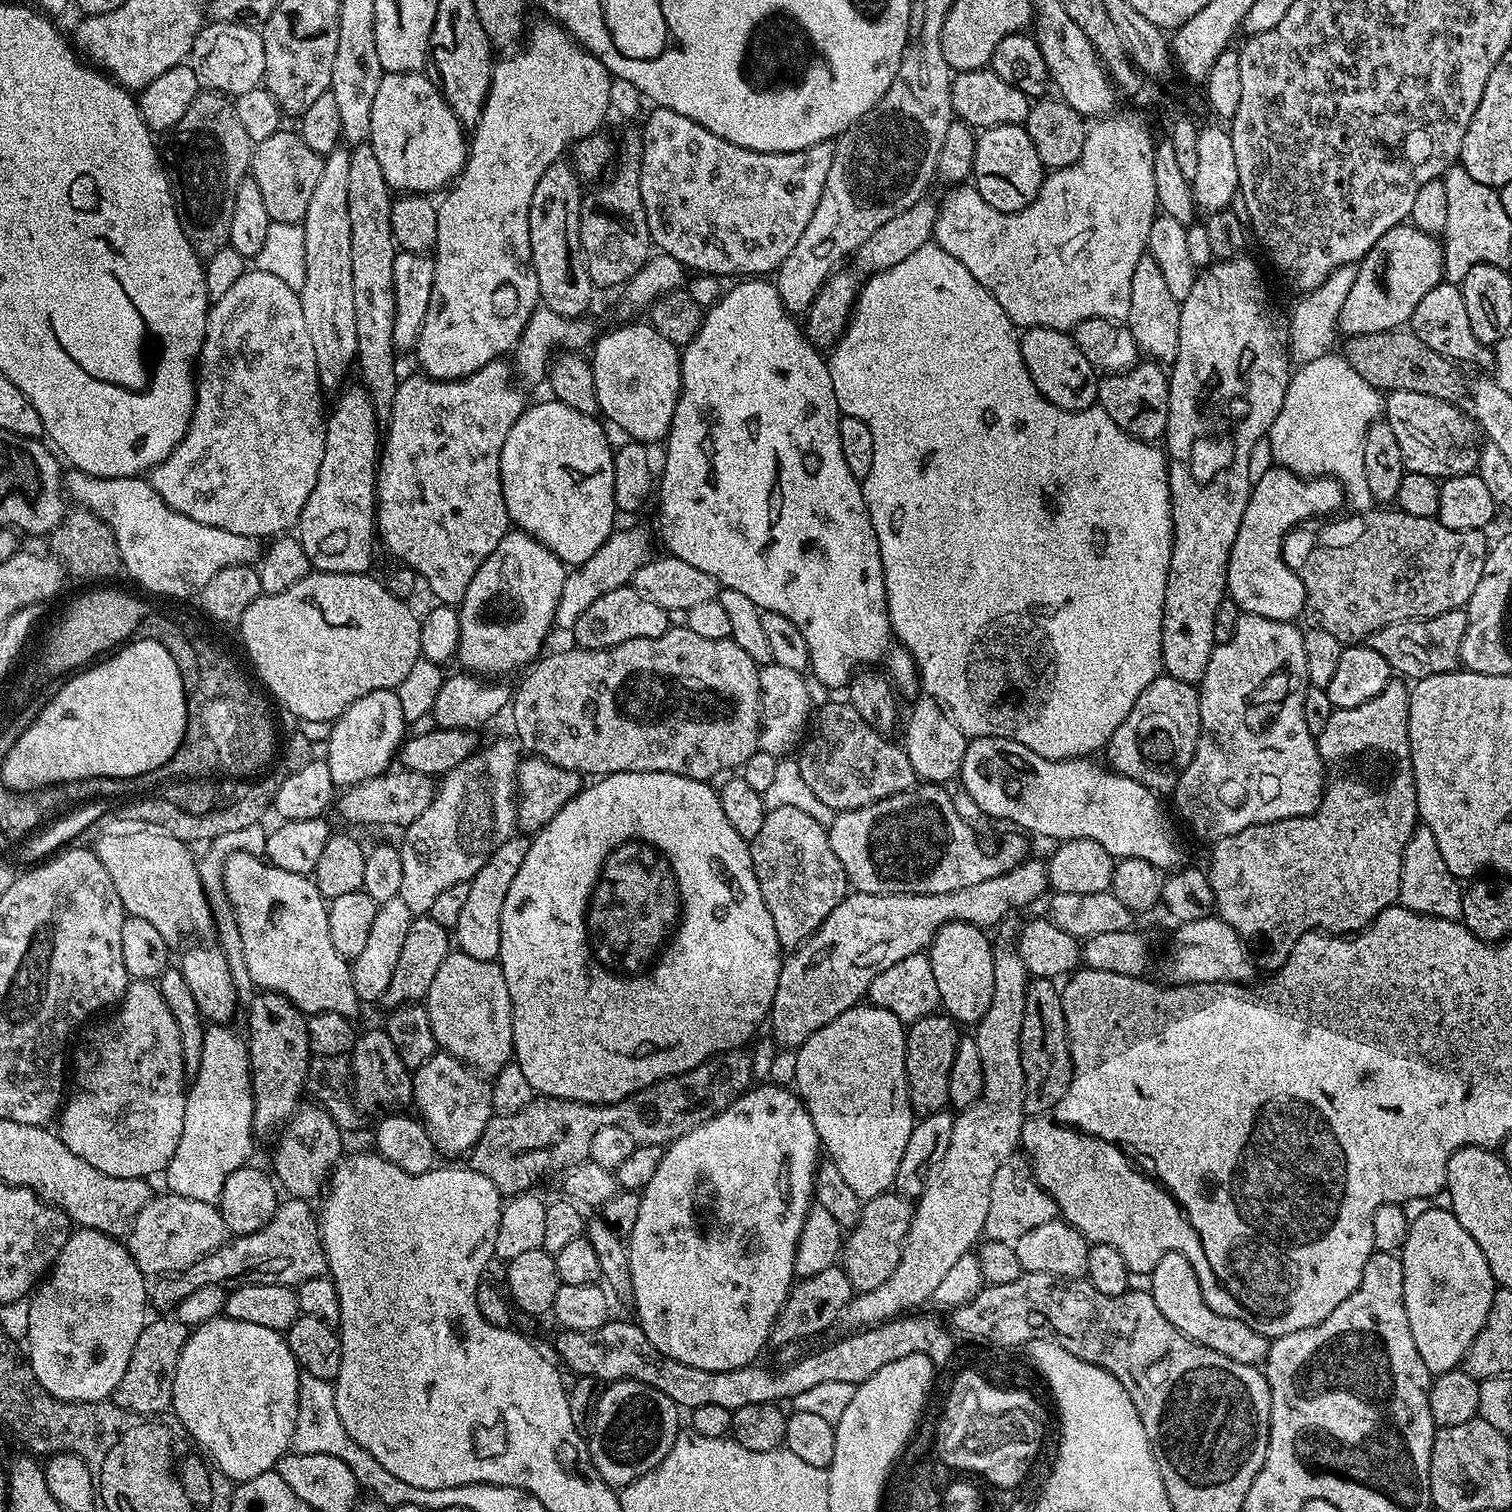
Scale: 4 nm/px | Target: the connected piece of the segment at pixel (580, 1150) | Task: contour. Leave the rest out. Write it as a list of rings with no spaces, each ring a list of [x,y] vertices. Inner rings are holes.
[[[733,1050],[713,1056],[711,1060],[703,1060],[698,1066],[682,1074],[662,1078],[613,1104],[587,1104],[557,1096],[537,1095],[526,1106],[522,1106],[518,1114],[493,1115],[492,1121],[488,1123],[486,1130],[482,1130],[482,1136],[478,1138],[472,1151],[467,1153],[466,1164],[478,1174],[486,1174],[486,1178],[490,1178],[490,1182],[494,1182],[494,1186],[502,1194],[520,1194],[525,1190],[535,1189],[532,1187],[539,1176],[544,1176],[547,1172],[563,1173],[564,1169],[588,1159],[594,1134],[598,1134],[598,1130],[603,1130],[605,1126],[618,1126],[626,1130],[626,1134],[630,1134],[630,1138],[634,1138],[638,1146],[667,1146],[682,1134],[694,1130],[694,1126],[702,1126],[702,1122],[726,1111],[742,1093],[753,1087],[753,1084],[751,1055],[744,1050]]]

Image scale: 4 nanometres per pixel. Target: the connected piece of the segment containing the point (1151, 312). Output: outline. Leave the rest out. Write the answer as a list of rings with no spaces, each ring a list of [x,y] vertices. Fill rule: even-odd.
[[[1146,254],[1138,258],[1138,266],[1134,266],[1134,278],[1130,278],[1130,310],[1126,317],[1130,334],[1134,334],[1134,342],[1141,353],[1144,352],[1149,361],[1161,366],[1171,366],[1178,354],[1178,326],[1180,325],[1180,301],[1170,294],[1170,289],[1162,275],[1162,269],[1154,258]]]

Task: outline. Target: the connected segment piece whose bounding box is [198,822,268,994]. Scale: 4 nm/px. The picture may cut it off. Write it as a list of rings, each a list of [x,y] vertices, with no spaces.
[[[256,822],[242,830],[233,830],[231,834],[220,834],[207,845],[208,853],[199,857],[200,877],[204,892],[208,896],[208,905],[212,907],[212,919],[214,921],[215,931],[220,931],[220,940],[218,947],[226,954],[228,969],[234,980],[234,986],[237,993],[251,993],[254,985],[250,978],[250,970],[246,970],[244,961],[244,951],[242,950],[242,934],[238,934],[238,922],[232,909],[232,904],[228,901],[228,896],[224,893],[224,864],[234,855],[235,852],[251,852],[253,854],[263,853],[266,842],[268,841],[268,832],[263,828],[264,824]]]

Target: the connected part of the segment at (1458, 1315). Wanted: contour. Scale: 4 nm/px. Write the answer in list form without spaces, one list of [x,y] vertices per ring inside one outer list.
[[[1447,1207],[1428,1208],[1411,1217],[1406,1242],[1399,1253],[1404,1271],[1404,1301],[1406,1318],[1410,1318],[1410,1334],[1414,1334],[1414,1346],[1422,1354],[1429,1372],[1439,1374],[1459,1369],[1474,1338],[1484,1329],[1492,1309],[1492,1299],[1498,1287],[1486,1262],[1486,1254],[1478,1250],[1478,1242],[1466,1234],[1462,1222]]]

